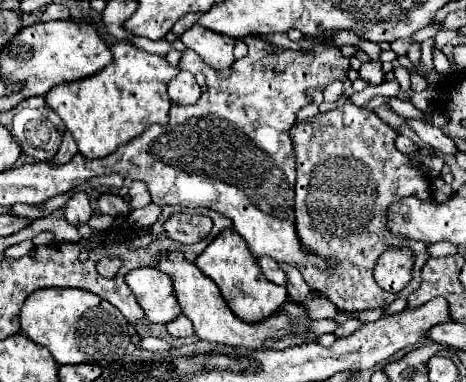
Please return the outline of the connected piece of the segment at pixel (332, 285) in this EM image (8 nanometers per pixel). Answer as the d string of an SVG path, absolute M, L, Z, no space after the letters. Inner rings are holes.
M345 98L343 104L337 108L317 114L313 118L307 118L303 122L293 124L291 128L291 138L293 138L293 150L297 158L297 184L295 184L295 226L299 232L301 244L317 252L321 256L331 256L337 260L335 272L321 272L317 268L301 268L301 274L305 282L311 286L313 292L323 292L331 302L335 302L341 310L365 310L365 308L379 308L379 306L389 306L397 298L407 298L413 290L419 288L419 276L425 260L429 258L425 248L427 244L415 242L415 240L399 240L391 236L385 228L385 214L391 202L403 198L403 196L419 196L419 198L429 198L431 196L431 182L429 178L411 166L409 158L395 148L395 130L379 120L371 110L355 106L349 98ZM387 248L407 248L415 256L415 268L413 268L413 280L403 288L403 292L393 294L393 292L383 292L379 284L375 284L373 278L373 268L375 260Z

